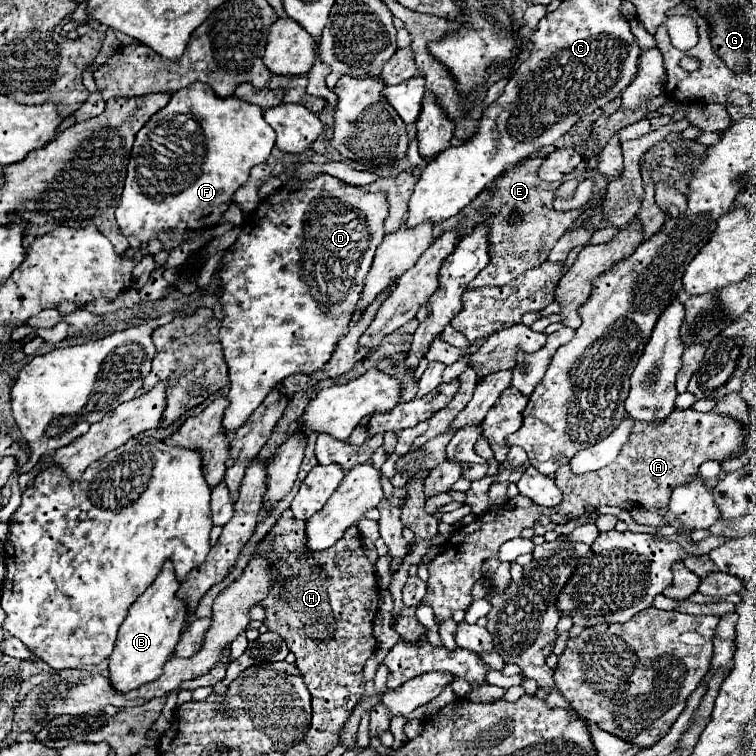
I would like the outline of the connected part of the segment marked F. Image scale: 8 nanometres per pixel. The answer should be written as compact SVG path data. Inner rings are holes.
M194 82L174 92L170 104L154 114L134 140L132 156L126 168L126 184L116 208L116 220L122 234L134 234L140 242L160 236L164 250L172 250L182 240L192 238L196 232L216 226L220 216L228 210L232 194L248 182L252 166L266 162L274 148L276 132L270 128L270 124L266 124L262 114L262 108L246 104L246 100L236 100L236 96L214 96L214 90L208 84ZM168 228L174 230L174 236L162 234Z

